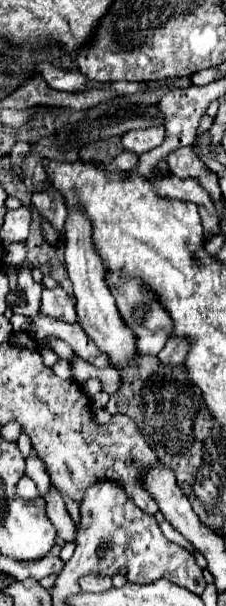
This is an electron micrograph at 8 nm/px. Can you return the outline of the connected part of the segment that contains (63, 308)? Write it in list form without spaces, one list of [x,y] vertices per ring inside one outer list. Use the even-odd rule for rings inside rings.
[[[57,287],[57,289],[43,289],[41,315],[63,319],[67,323],[77,323],[75,303],[61,287]]]

